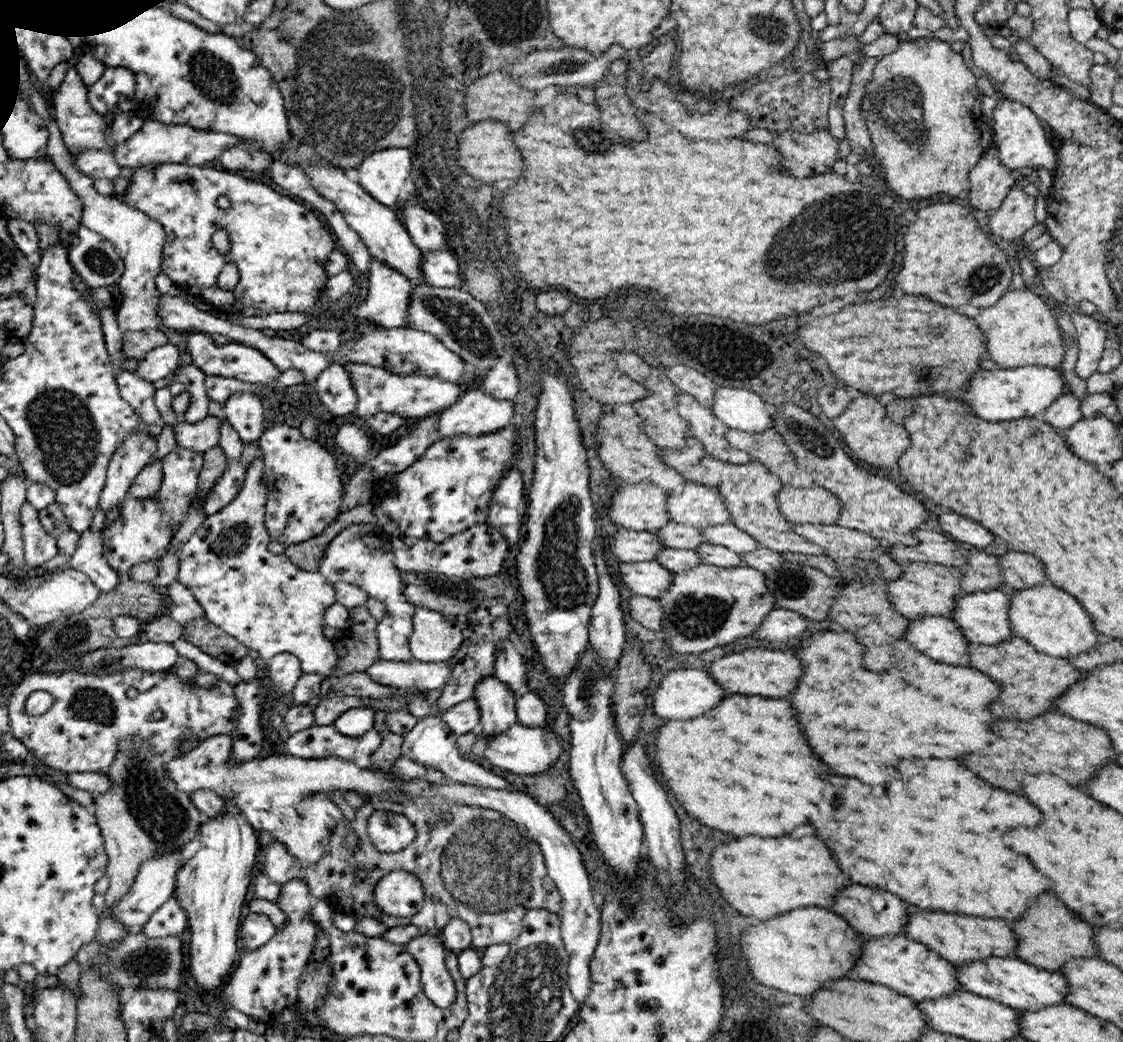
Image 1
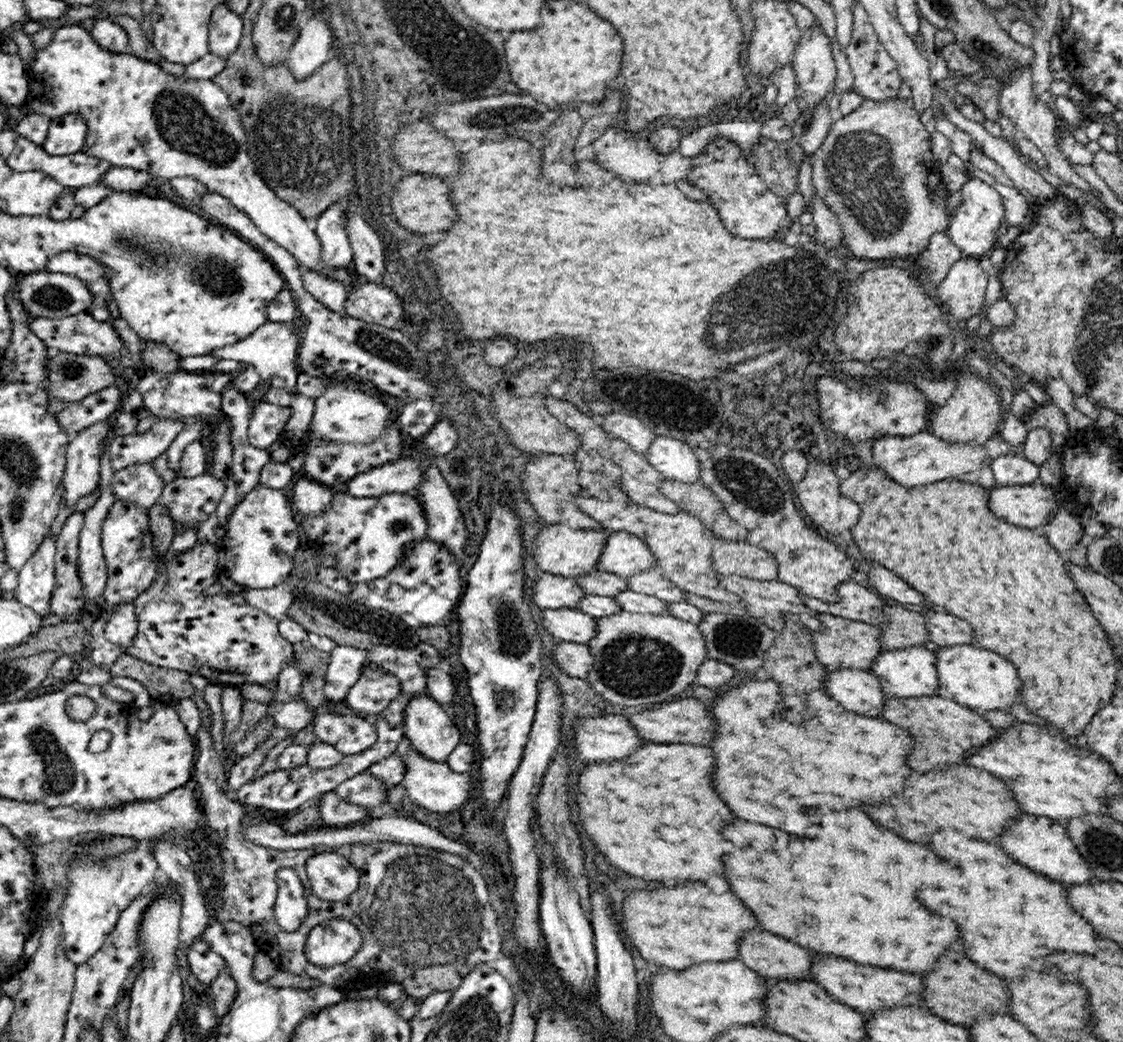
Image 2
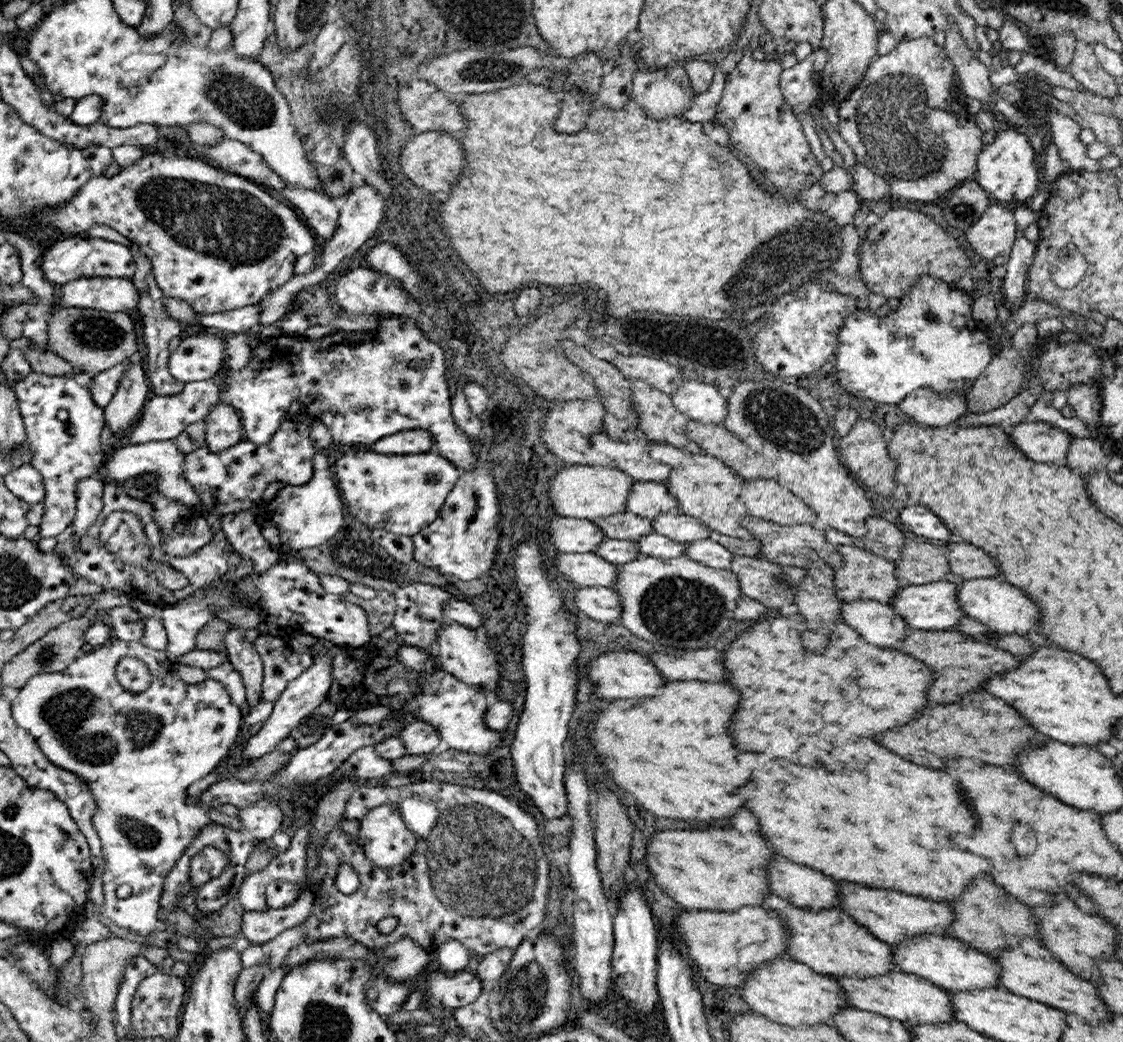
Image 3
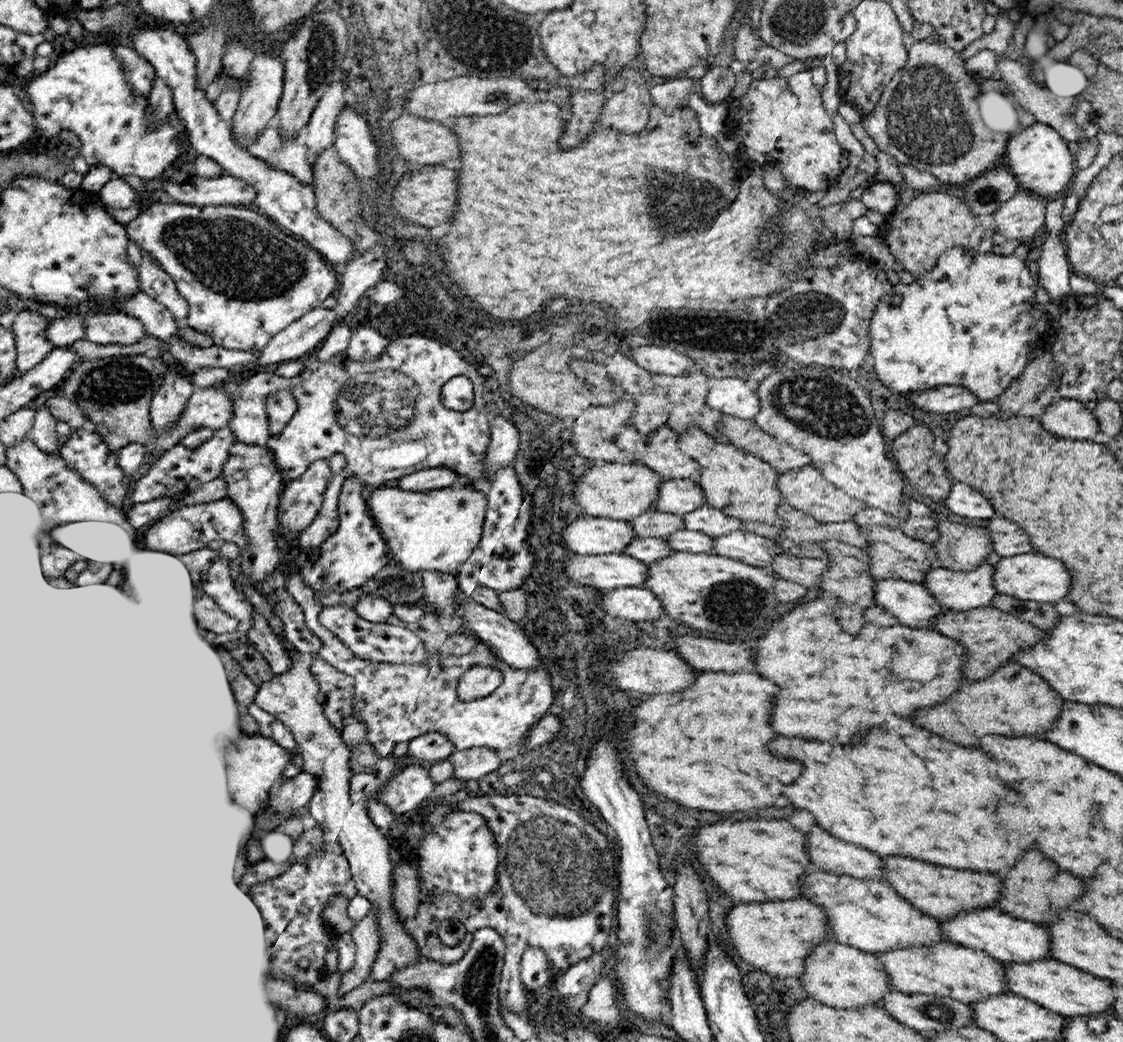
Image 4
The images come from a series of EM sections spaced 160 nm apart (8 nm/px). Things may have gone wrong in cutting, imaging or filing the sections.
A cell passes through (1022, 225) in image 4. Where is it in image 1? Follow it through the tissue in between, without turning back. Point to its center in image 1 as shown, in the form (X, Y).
(1017, 215)

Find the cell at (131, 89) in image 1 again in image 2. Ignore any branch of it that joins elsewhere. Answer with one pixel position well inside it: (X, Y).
(68, 134)

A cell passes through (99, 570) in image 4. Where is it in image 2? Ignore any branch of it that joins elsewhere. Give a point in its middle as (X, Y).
(6, 426)

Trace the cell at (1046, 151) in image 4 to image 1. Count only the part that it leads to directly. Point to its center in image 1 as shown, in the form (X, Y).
(1022, 143)

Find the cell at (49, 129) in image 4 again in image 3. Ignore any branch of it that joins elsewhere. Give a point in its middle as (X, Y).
(83, 47)

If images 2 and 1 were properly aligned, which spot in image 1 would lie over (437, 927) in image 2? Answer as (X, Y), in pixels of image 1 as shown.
(496, 880)

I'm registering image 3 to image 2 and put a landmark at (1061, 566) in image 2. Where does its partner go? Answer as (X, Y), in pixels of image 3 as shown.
(1109, 500)

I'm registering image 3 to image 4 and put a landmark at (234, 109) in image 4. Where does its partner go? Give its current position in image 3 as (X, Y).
(212, 68)

